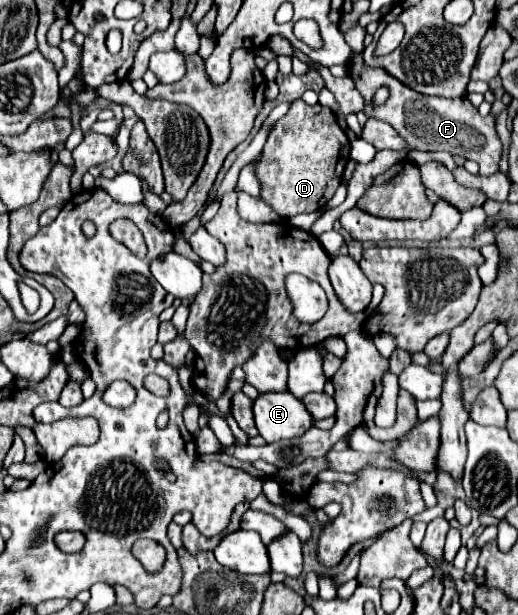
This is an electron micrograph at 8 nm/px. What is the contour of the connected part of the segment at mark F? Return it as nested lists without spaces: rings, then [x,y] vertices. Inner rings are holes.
[[[352,27],[348,33],[344,33],[346,43],[352,47],[352,57],[346,63],[348,77],[354,81],[354,87],[364,97],[364,113],[368,117],[382,119],[382,121],[390,123],[398,131],[398,135],[406,141],[406,149],[402,149],[402,151],[388,151],[388,153],[376,153],[376,157],[370,163],[358,165],[356,171],[354,171],[354,177],[352,177],[352,181],[348,185],[348,197],[346,197],[346,201],[342,205],[338,205],[338,207],[330,209],[328,213],[324,213],[324,217],[318,219],[312,225],[310,233],[314,237],[330,231],[332,225],[334,225],[334,221],[344,211],[348,211],[348,209],[352,209],[356,205],[356,201],[364,195],[364,191],[368,189],[368,185],[372,185],[372,181],[380,173],[384,173],[386,169],[390,169],[396,161],[406,159],[412,149],[420,149],[420,151],[448,151],[450,155],[462,155],[462,157],[466,157],[470,161],[476,161],[480,165],[480,175],[494,175],[496,171],[500,171],[498,169],[498,163],[500,163],[500,157],[502,157],[502,143],[500,143],[498,133],[496,133],[494,115],[482,117],[478,113],[478,109],[474,109],[472,103],[466,97],[458,97],[458,99],[424,97],[424,95],[412,91],[410,87],[406,87],[404,83],[400,83],[390,73],[384,73],[384,69],[380,69],[380,67],[378,69],[368,67],[364,63],[364,59],[362,59],[364,35],[366,35],[366,29],[364,27]],[[380,87],[388,87],[390,89],[390,97],[386,99],[384,105],[374,105],[372,99],[374,99],[374,93]]]

